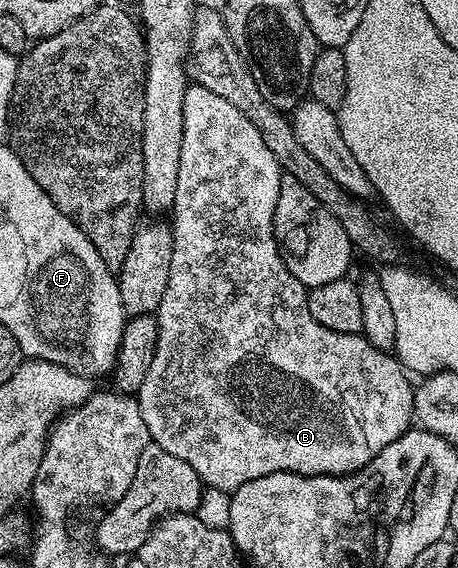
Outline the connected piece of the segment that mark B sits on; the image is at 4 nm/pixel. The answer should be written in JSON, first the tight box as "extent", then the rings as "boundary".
{"extent":[136,84,414,491],"boundary":[[[187,84],[184,91],[184,143],[180,147],[180,179],[176,179],[176,199],[172,210],[172,267],[168,271],[164,299],[160,299],[156,314],[156,356],[148,367],[148,375],[144,375],[144,383],[140,383],[136,400],[140,415],[144,415],[144,427],[148,427],[151,442],[164,447],[168,455],[184,459],[184,463],[196,471],[203,486],[212,489],[233,491],[252,479],[260,479],[260,475],[273,473],[299,473],[309,477],[342,477],[345,473],[354,473],[357,469],[363,469],[373,457],[380,455],[388,443],[396,443],[396,439],[400,439],[400,435],[404,435],[414,421],[414,385],[397,356],[380,351],[368,343],[361,333],[328,331],[328,327],[312,319],[306,298],[307,286],[302,285],[292,271],[288,271],[274,234],[276,203],[283,176],[282,166],[276,155],[268,151],[264,139],[260,139],[260,131],[256,131],[256,127],[252,127],[252,123],[248,123],[248,119],[244,119],[244,115],[240,115],[232,103],[228,103],[228,99],[220,99],[220,95],[208,91],[208,87]]]}

